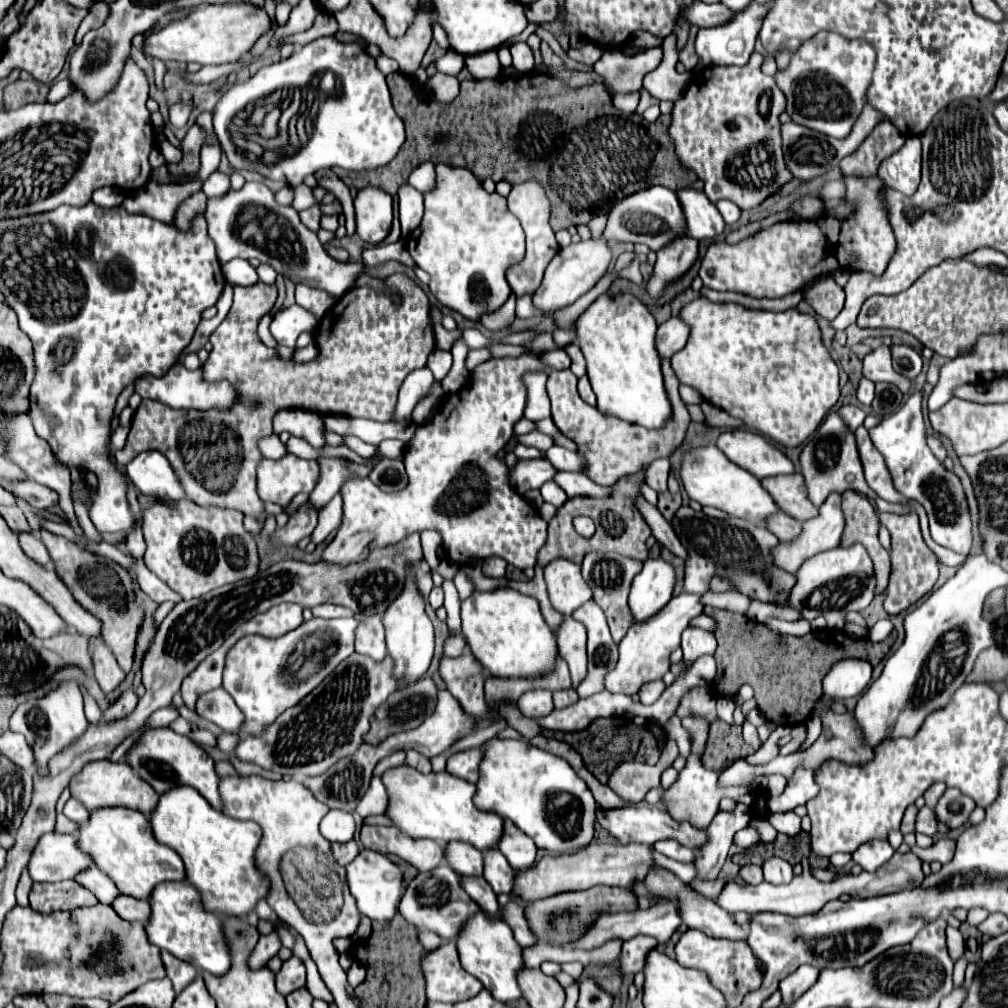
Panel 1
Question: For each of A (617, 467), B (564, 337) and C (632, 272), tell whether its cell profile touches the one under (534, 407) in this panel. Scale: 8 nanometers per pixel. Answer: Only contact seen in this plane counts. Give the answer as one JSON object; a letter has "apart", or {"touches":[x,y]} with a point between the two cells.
{"A":{"touches":[548,396]},"B":"apart","C":"apart"}

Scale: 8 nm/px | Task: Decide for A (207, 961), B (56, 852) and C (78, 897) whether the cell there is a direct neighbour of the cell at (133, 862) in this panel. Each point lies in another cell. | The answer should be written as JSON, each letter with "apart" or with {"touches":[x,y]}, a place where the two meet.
{"A":{"touches":[161,883]},"B":{"touches":[84,851]},"C":"apart"}

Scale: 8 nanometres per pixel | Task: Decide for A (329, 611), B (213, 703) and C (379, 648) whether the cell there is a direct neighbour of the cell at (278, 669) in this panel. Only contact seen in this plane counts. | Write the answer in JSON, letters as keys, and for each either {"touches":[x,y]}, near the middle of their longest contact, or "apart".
{"A":{"touches":[334,617]},"B":{"touches":[237,707]},"C":{"touches":[355,632]}}

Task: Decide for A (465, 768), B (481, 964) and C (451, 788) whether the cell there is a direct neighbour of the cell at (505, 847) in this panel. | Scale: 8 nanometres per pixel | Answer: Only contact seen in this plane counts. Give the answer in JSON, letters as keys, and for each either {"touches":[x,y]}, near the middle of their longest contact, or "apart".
{"A":"apart","B":"apart","C":{"touches":[503,833]}}

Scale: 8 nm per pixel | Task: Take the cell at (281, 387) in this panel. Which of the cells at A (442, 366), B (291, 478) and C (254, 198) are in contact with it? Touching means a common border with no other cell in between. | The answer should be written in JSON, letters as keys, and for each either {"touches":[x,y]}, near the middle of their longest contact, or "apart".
{"A":{"touches":[429,356]},"B":{"touches":[256,481]},"C":{"touches":[346,291]}}

